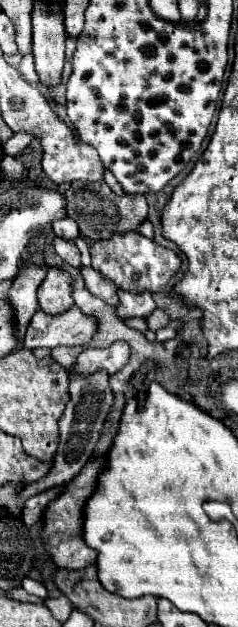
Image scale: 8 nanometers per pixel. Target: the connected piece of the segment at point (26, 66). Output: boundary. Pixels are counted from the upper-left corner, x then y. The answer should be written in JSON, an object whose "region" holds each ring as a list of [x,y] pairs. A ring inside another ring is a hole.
{"region":[[[32,54],[22,57],[22,61],[20,61],[20,73],[22,73],[22,77],[24,77],[28,83],[38,83],[38,75],[34,67]]]}

